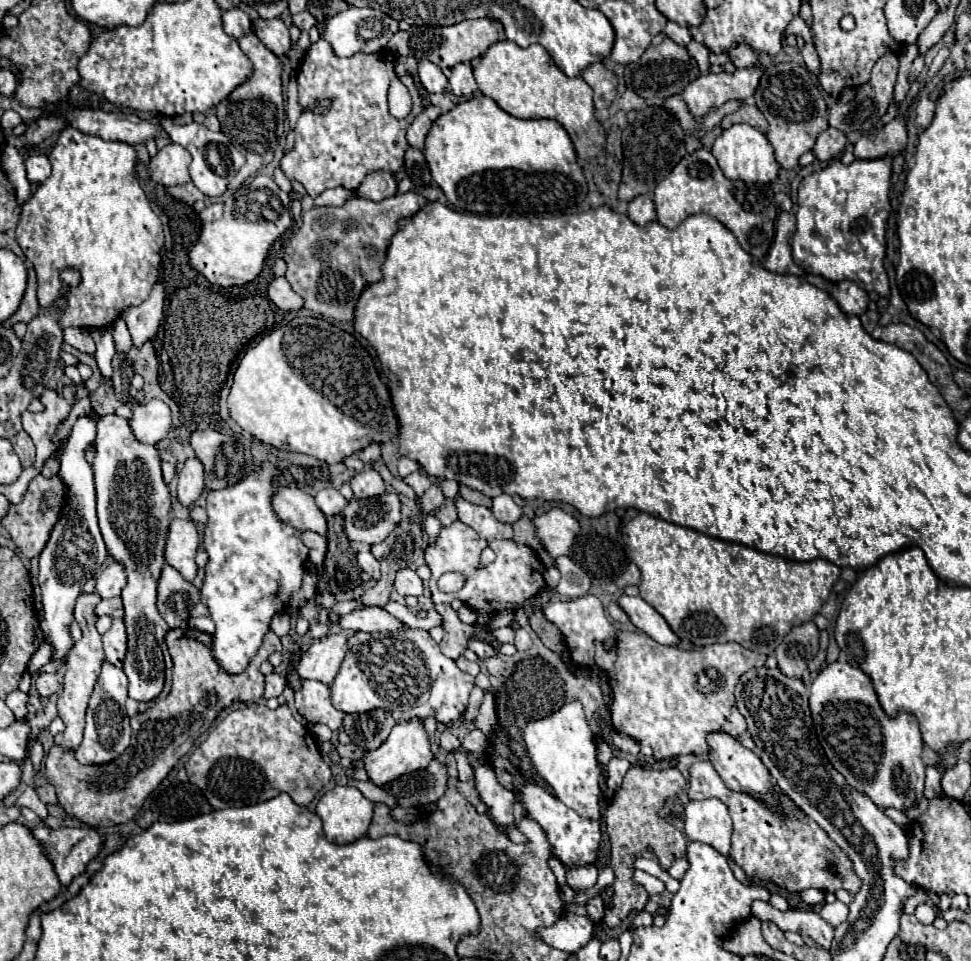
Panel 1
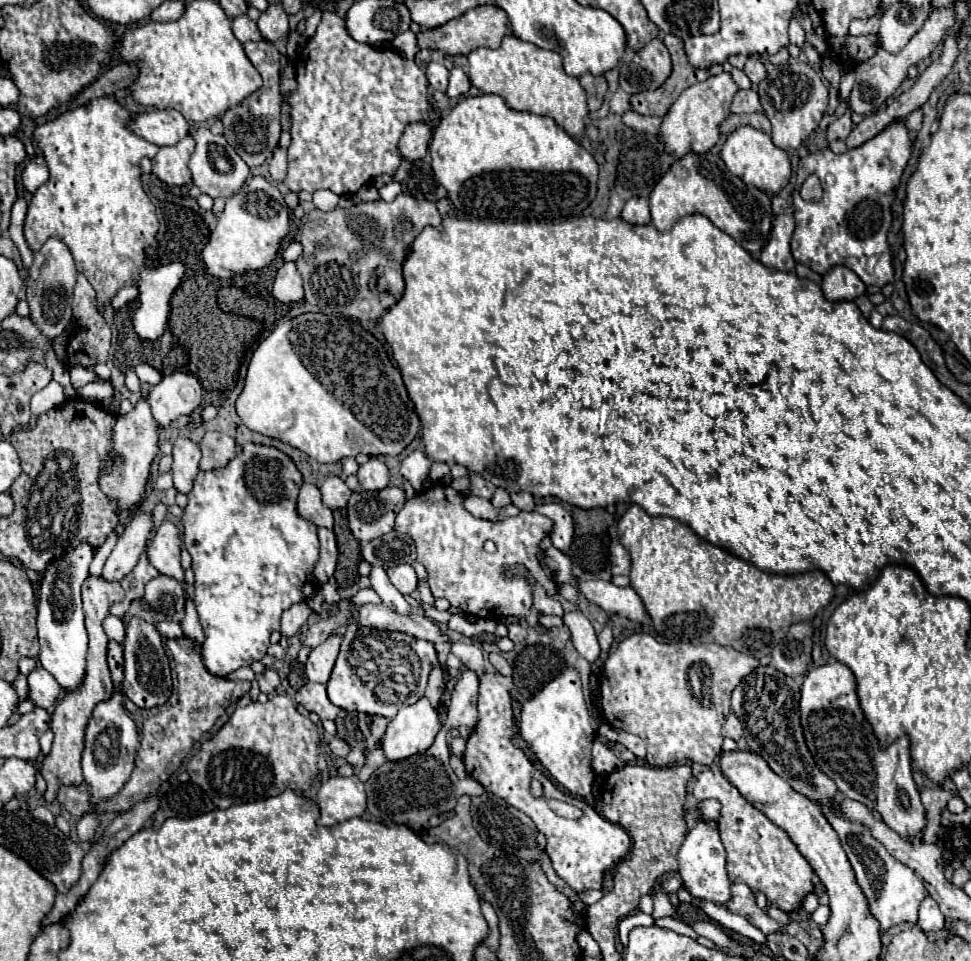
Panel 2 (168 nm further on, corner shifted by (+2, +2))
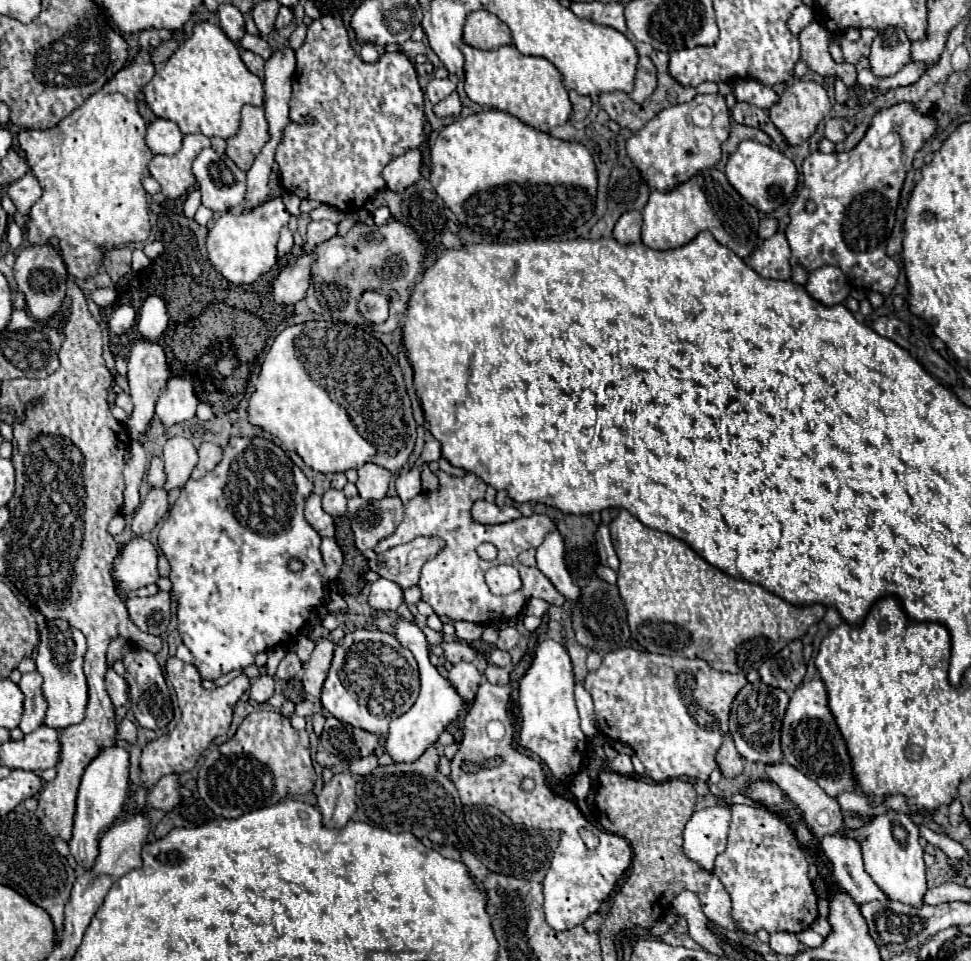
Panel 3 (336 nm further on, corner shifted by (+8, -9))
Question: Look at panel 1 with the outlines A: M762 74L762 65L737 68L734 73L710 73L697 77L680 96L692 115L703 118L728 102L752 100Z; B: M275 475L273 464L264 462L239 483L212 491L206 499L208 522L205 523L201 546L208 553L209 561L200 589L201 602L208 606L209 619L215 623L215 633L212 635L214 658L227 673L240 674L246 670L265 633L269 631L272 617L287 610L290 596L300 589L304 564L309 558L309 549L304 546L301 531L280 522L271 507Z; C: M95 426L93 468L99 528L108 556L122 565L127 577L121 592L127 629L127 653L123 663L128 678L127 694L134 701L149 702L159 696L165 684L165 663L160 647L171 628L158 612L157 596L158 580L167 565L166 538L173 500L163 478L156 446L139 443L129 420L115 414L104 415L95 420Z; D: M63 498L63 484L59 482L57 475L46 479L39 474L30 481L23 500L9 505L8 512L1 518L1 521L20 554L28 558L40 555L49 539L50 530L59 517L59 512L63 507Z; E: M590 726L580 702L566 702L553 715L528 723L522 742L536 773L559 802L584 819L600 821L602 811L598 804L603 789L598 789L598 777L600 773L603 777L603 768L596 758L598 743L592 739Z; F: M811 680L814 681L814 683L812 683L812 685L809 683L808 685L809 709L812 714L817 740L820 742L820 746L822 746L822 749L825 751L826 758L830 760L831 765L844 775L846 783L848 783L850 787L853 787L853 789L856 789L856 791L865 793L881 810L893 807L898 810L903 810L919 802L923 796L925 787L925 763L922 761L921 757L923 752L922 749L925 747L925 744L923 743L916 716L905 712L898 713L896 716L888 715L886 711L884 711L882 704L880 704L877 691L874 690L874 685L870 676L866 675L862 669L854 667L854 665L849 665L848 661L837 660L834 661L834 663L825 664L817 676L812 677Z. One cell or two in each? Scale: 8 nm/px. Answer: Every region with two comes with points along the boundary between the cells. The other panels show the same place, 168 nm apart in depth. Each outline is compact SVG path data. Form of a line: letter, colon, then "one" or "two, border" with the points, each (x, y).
A: one
B: one
C: one
D: one
E: one
F: one

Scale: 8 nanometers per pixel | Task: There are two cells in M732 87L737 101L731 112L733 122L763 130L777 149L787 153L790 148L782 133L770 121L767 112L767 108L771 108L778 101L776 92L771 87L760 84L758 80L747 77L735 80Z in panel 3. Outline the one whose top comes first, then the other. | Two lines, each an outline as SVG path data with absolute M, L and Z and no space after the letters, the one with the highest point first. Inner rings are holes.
M753 78L737 79L732 87L736 101L754 104L763 110L771 108L778 101L778 95L771 87L760 84Z
M737 101L731 113L733 122L743 124L743 126L750 126L751 128L759 128L771 138L771 143L777 149L780 149L783 153L787 153L790 150L788 144L784 141L784 137L782 137L782 133L770 121L767 110L758 108L758 106L748 102Z

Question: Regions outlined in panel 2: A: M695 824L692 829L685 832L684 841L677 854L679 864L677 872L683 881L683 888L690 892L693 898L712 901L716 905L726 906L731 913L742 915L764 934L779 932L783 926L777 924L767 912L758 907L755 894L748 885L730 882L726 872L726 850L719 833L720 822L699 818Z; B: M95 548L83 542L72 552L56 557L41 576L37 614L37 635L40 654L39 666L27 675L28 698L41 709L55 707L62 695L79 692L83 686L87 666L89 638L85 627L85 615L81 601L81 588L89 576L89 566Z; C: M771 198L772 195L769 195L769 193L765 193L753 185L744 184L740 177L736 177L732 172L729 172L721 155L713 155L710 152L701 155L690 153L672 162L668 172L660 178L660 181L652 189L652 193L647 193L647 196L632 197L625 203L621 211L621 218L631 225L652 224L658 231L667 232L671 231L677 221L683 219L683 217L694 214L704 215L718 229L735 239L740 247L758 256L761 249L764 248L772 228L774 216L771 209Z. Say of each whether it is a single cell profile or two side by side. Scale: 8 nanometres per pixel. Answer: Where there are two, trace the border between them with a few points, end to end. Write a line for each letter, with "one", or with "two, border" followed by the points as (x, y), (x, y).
A: two, border (731, 882), (729, 885), (731, 896), (725, 905)
B: two, border (39, 665), (43, 666), (51, 674), (52, 678), (60, 686), (62, 693)
C: two, border (647, 196), (649, 210), (651, 223)

